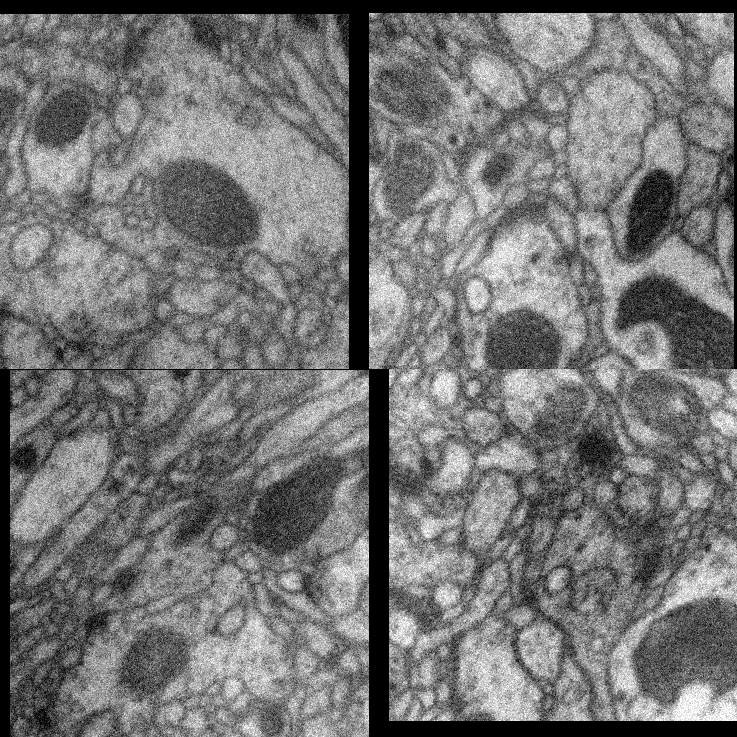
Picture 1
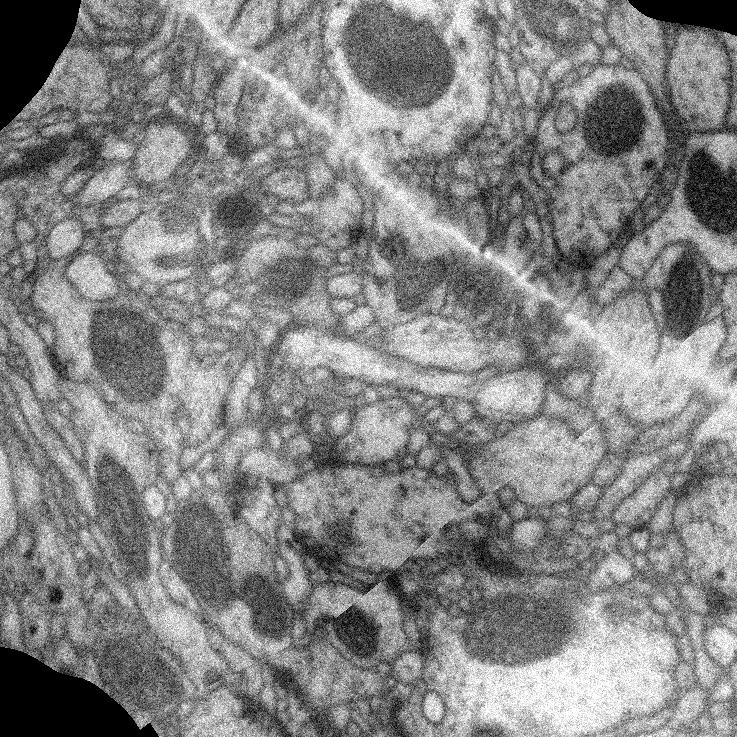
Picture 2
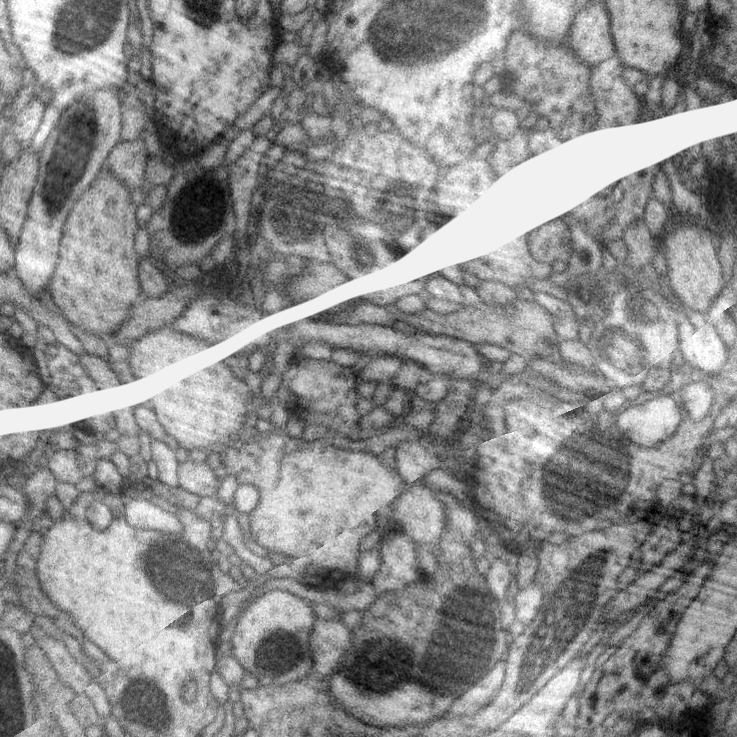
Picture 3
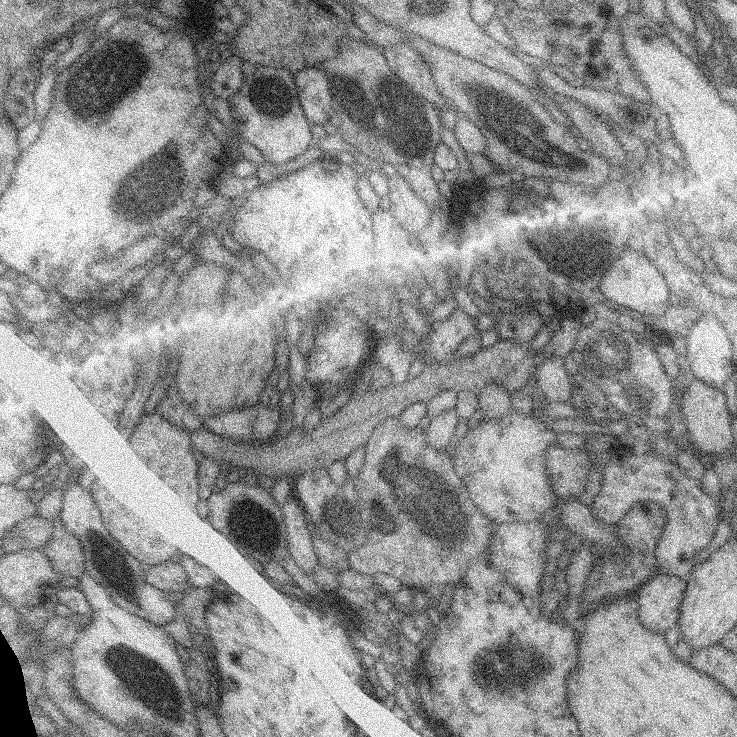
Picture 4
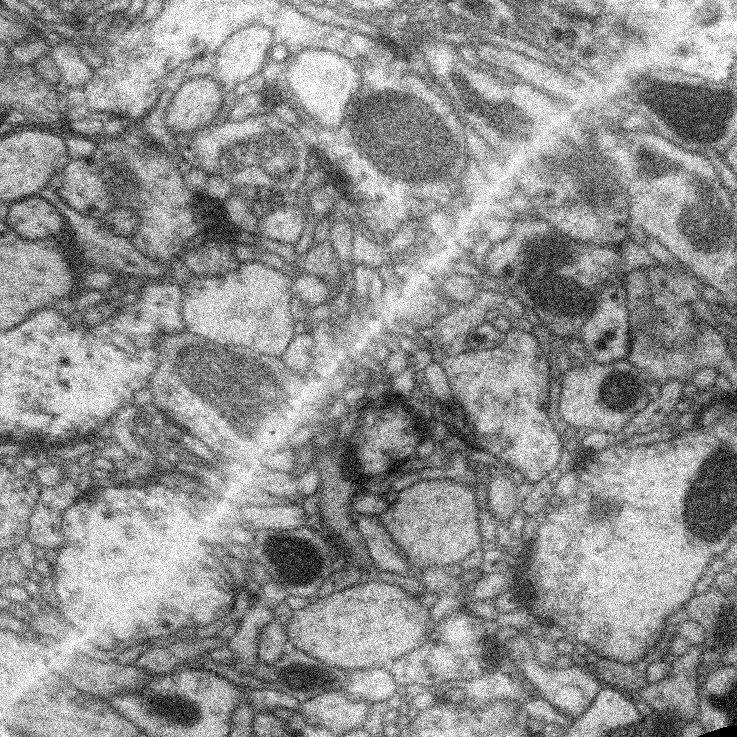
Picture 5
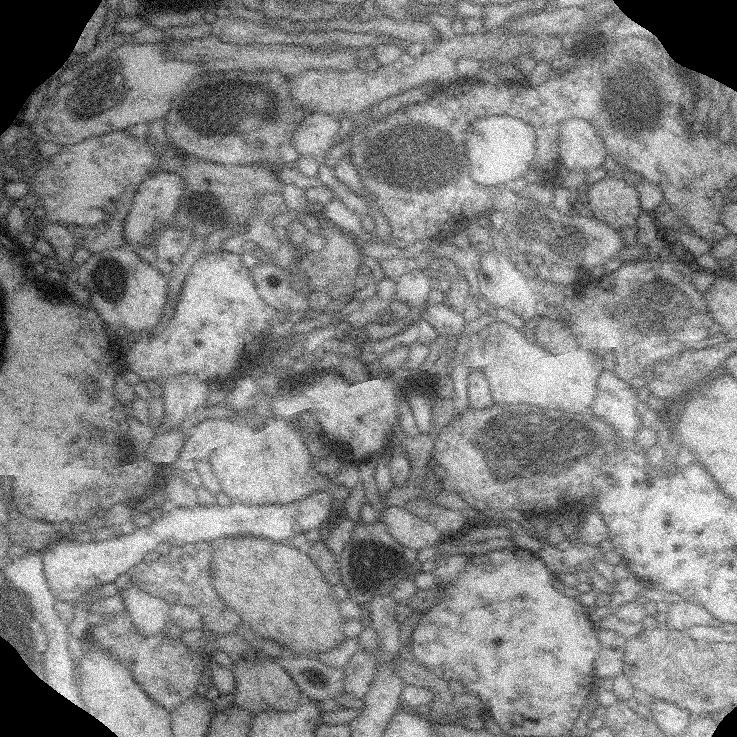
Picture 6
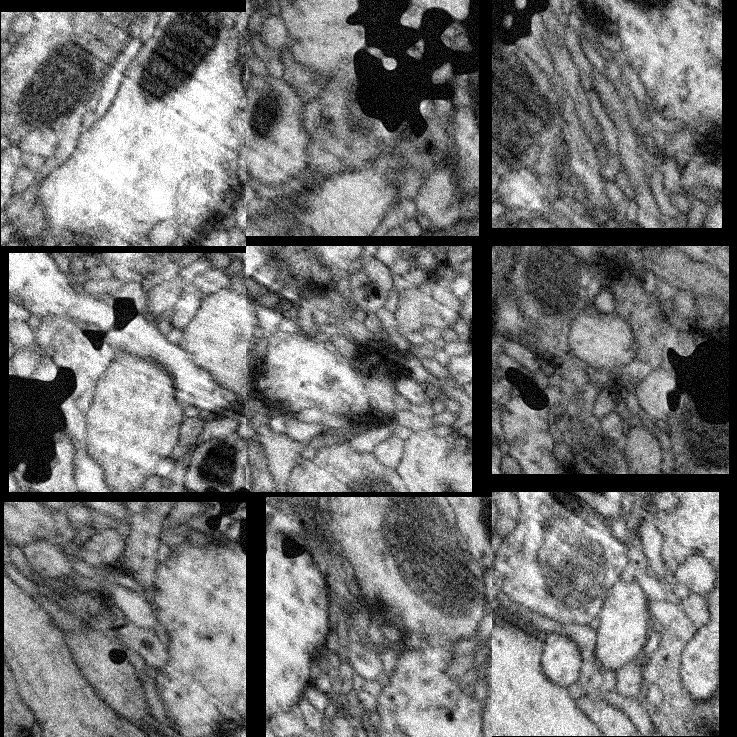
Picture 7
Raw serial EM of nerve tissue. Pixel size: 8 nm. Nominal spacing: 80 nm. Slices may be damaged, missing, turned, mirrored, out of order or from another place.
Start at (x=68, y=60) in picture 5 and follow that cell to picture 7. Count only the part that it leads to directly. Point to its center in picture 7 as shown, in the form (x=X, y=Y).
(x=695, y=574)

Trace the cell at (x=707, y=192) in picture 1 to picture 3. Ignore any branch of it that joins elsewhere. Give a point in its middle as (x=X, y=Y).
(x=15, y=186)

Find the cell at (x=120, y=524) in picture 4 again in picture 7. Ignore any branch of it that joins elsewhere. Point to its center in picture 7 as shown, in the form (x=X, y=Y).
(x=133, y=427)

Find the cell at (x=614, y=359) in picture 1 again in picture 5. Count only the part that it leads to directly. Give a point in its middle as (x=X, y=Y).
(x=4, y=666)

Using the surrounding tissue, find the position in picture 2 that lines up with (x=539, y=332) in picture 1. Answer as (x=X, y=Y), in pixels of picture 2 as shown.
(x=625, y=140)

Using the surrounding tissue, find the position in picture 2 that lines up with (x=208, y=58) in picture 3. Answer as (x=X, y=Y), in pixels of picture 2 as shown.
(x=587, y=175)

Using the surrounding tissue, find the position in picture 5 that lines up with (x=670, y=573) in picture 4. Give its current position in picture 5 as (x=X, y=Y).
(x=57, y=207)

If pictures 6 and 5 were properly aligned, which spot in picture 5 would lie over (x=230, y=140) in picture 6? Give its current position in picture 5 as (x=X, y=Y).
(x=566, y=217)

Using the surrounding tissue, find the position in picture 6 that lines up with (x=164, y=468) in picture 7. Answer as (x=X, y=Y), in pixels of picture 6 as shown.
(x=333, y=592)

